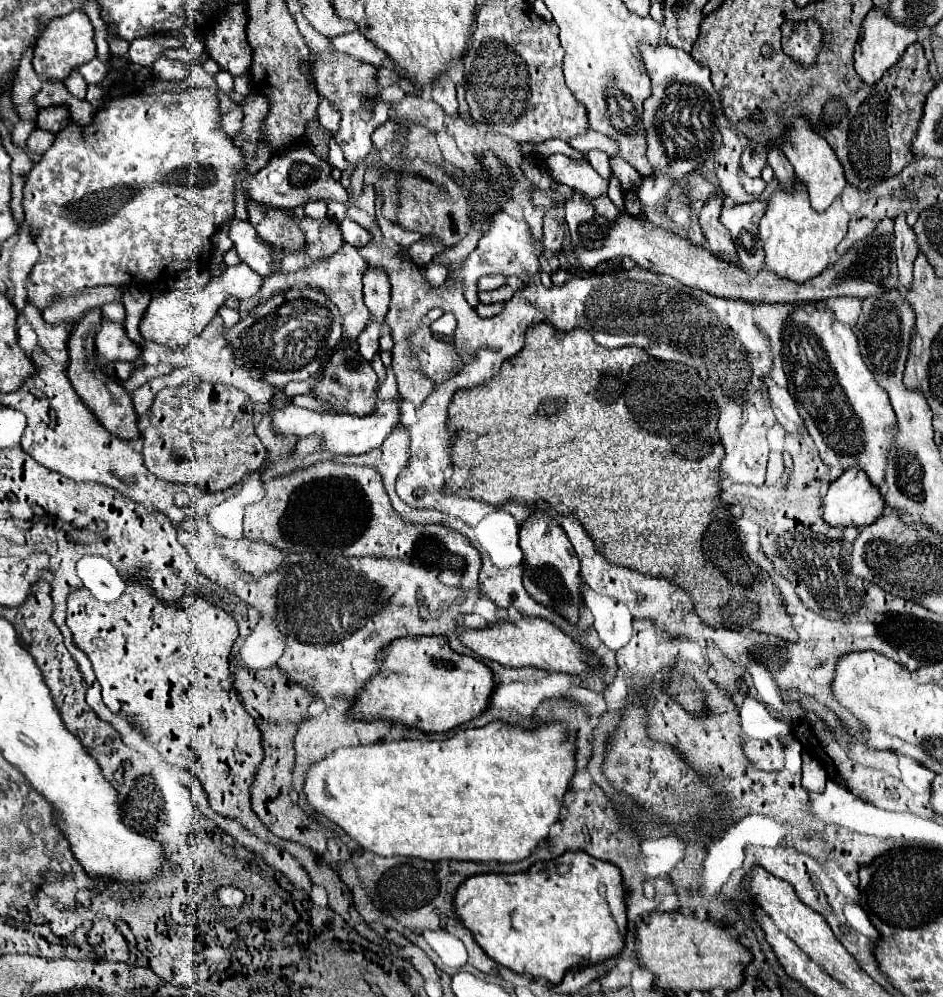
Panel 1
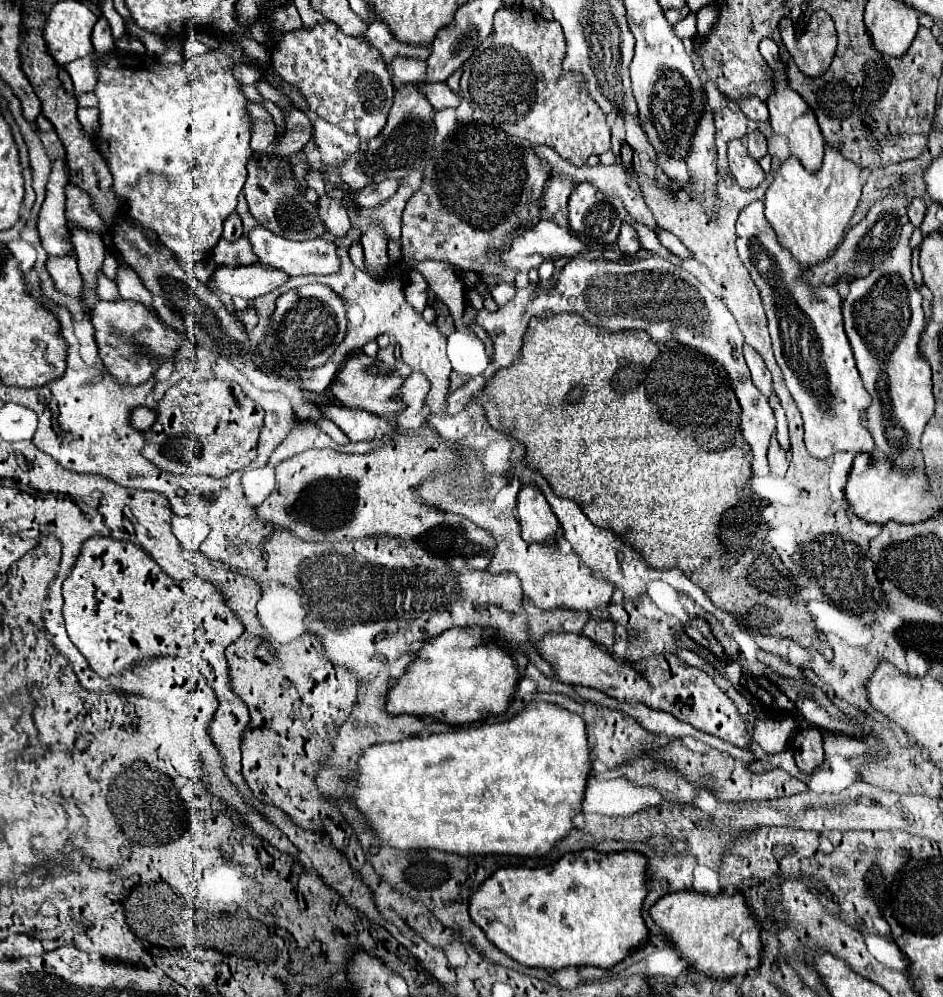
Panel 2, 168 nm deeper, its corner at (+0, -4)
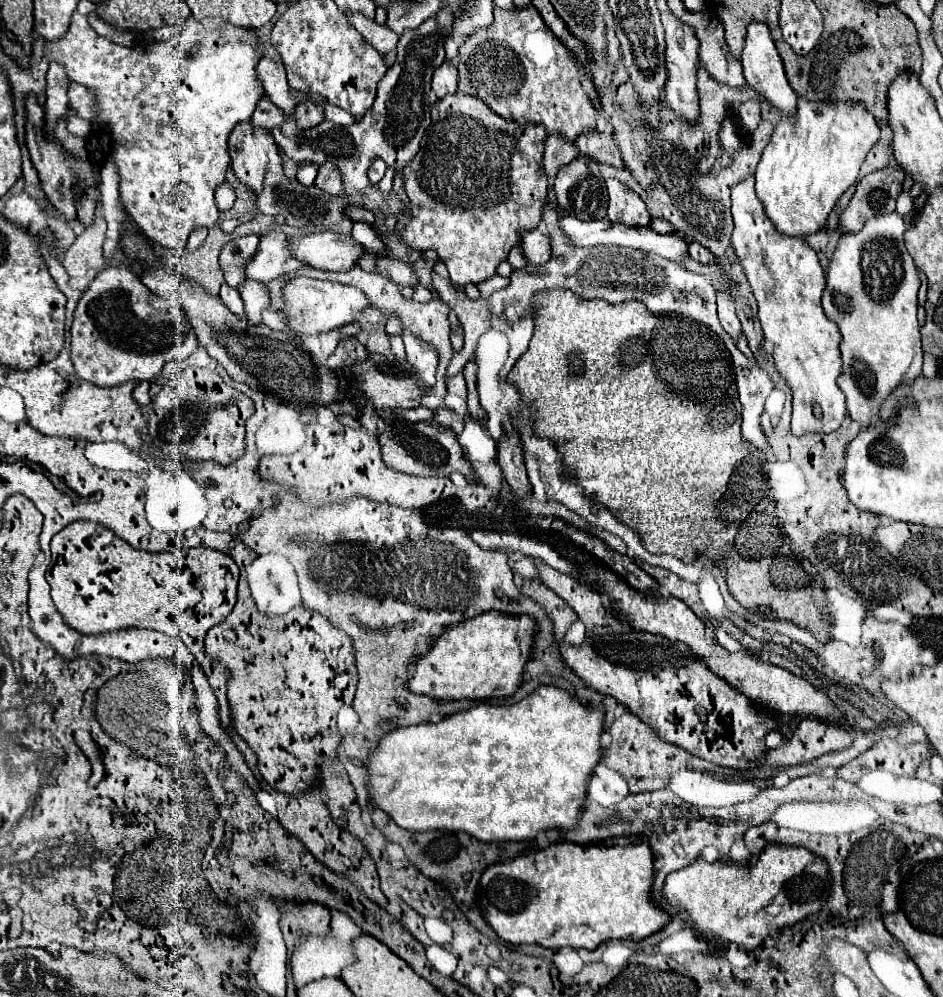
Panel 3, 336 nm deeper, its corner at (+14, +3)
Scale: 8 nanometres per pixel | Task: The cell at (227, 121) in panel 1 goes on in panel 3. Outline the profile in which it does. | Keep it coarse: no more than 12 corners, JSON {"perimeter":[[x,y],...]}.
{"perimeter":[[270,99],[258,101],[250,123],[274,129],[284,121],[282,109]]}

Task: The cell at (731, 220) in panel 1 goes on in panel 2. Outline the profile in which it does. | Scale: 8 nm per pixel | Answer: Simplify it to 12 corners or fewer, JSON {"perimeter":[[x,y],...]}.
{"perimeter":[[764,202],[736,246],[812,456],[872,454],[836,286],[810,286]]}

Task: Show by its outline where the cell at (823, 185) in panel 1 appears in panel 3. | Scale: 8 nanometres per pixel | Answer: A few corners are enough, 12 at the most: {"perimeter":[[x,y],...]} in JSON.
{"perimeter":[[764,23],[748,25],[742,69],[748,85],[780,111],[796,113],[782,59]]}

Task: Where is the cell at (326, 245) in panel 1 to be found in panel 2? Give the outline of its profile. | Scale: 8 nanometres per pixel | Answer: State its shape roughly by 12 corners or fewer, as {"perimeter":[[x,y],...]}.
{"perimeter":[[324,194],[318,212],[332,240],[352,226],[340,196]]}

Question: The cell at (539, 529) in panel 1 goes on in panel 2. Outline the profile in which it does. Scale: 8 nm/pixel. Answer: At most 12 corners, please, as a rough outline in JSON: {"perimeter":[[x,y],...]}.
{"perimeter":[[536,484],[518,492],[526,542],[554,542],[558,520]]}

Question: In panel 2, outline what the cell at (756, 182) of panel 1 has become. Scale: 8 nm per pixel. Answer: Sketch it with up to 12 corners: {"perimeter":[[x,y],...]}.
{"perimeter":[[746,140],[728,144],[728,164],[742,190],[756,188],[764,170]]}

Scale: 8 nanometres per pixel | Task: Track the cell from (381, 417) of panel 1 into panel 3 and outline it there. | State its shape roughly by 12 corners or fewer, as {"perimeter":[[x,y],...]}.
{"perimeter":[[404,333],[408,363],[422,387],[436,383],[436,351]]}

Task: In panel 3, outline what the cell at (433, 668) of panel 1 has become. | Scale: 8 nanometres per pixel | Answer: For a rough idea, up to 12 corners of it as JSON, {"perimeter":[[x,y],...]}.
{"perimeter":[[488,611],[446,627],[408,691],[514,695],[534,619]]}

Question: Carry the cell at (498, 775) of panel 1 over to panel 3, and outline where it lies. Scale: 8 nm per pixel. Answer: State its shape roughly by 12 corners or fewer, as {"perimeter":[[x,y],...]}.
{"perimeter":[[554,685],[368,755],[408,831],[572,829],[604,711]]}

